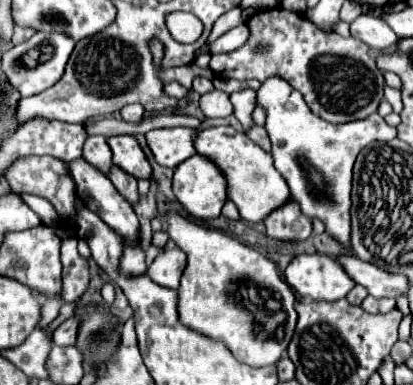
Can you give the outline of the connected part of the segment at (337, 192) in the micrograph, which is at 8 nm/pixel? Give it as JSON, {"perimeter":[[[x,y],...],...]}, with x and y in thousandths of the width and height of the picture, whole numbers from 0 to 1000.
{"perimeter":[[[651,200],[651,210],[642,210],[627,236],[622,236],[622,268],[637,273],[646,283],[646,314],[642,314],[642,335],[651,345],[656,377],[661,377],[661,418],[671,444],[690,460],[700,491],[705,491],[705,512],[724,527],[729,548],[743,564],[772,564],[787,579],[787,595],[797,610],[806,610],[816,626],[845,636],[845,600],[850,600],[850,574],[845,574],[845,538],[850,538],[850,439],[860,423],[864,397],[889,382],[903,366],[947,366],[956,356],[956,330],[942,330],[932,319],[927,304],[918,304],[913,294],[893,299],[889,309],[874,314],[845,314],[845,319],[797,319],[777,304],[768,304],[734,262],[729,242],[719,242],[719,231],[709,231],[685,200]]]}

